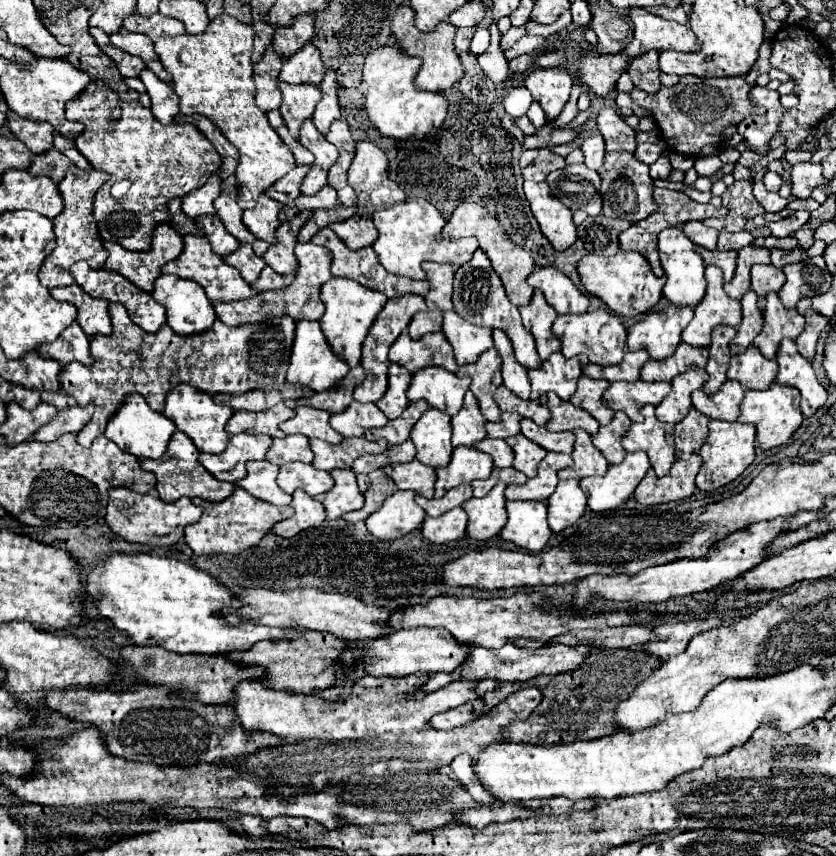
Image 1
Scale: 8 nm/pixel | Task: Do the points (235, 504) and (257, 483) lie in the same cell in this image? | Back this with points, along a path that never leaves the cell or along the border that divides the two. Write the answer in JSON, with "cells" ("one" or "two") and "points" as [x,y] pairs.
{"cells":"two","points":[[237,486],[246,489],[256,499],[279,506],[291,505]]}

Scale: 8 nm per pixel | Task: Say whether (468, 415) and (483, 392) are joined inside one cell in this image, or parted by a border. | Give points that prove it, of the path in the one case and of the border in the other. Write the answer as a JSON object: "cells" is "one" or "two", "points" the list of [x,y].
{"cells":"two","points":[[469,390],[472,391],[474,397],[478,400],[480,411],[487,422]]}

